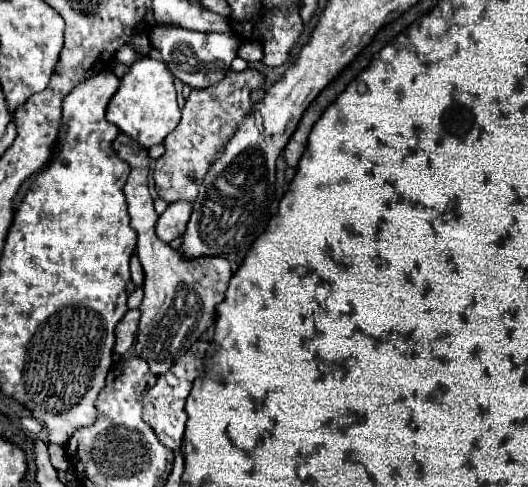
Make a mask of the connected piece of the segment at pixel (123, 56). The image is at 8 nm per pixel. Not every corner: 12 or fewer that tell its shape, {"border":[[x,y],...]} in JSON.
{"border":[[122,46],[114,60],[132,64],[140,56],[132,46]]}

